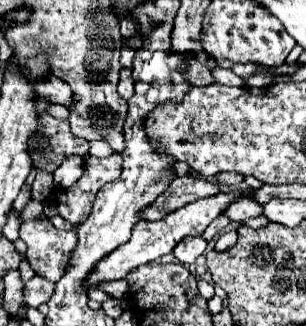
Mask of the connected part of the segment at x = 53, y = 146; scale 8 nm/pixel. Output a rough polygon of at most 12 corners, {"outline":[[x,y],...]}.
{"outline":[[39,117],[29,139],[35,169],[53,173],[65,157],[87,153],[67,121]]}

